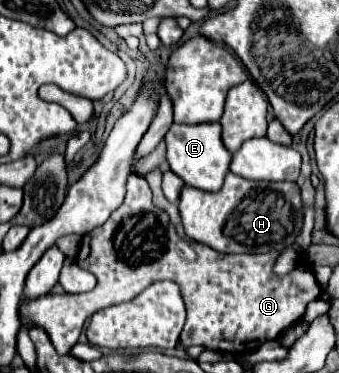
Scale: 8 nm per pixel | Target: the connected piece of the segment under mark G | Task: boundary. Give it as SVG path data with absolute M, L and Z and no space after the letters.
M130 174L126 182L126 196L124 202L112 212L112 216L100 226L94 228L88 234L88 250L86 254L80 254L76 258L80 268L86 268L96 276L96 288L86 294L46 294L40 296L40 300L28 300L28 304L20 304L20 322L22 326L36 326L46 330L50 342L54 344L58 354L68 354L70 348L78 342L78 336L82 332L82 326L86 318L90 318L94 312L128 302L134 296L138 296L144 288L158 280L174 280L180 286L182 298L186 302L188 318L184 324L184 330L180 334L180 340L184 346L206 346L208 350L216 352L230 352L230 354L242 354L252 352L260 344L268 340L276 340L282 330L298 322L308 306L308 302L320 298L320 286L316 286L316 276L310 264L298 264L288 272L288 276L276 276L272 274L272 268L280 256L280 252L268 252L268 254L220 254L200 242L192 242L186 238L180 238L176 234L174 224L170 222L168 214L152 204L152 192L148 188L148 182L138 176Z

